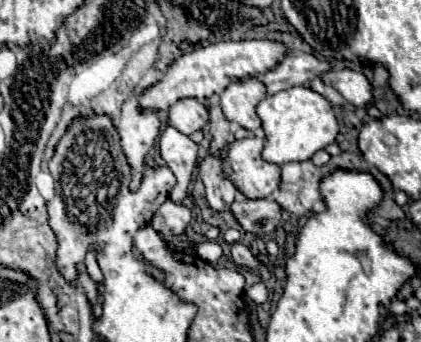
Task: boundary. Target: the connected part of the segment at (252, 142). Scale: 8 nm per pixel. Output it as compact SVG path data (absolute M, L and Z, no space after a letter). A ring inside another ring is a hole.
M257 136L233 140L219 150L223 174L251 200L271 196L281 182L281 168L267 164L261 158L261 150L263 140Z

